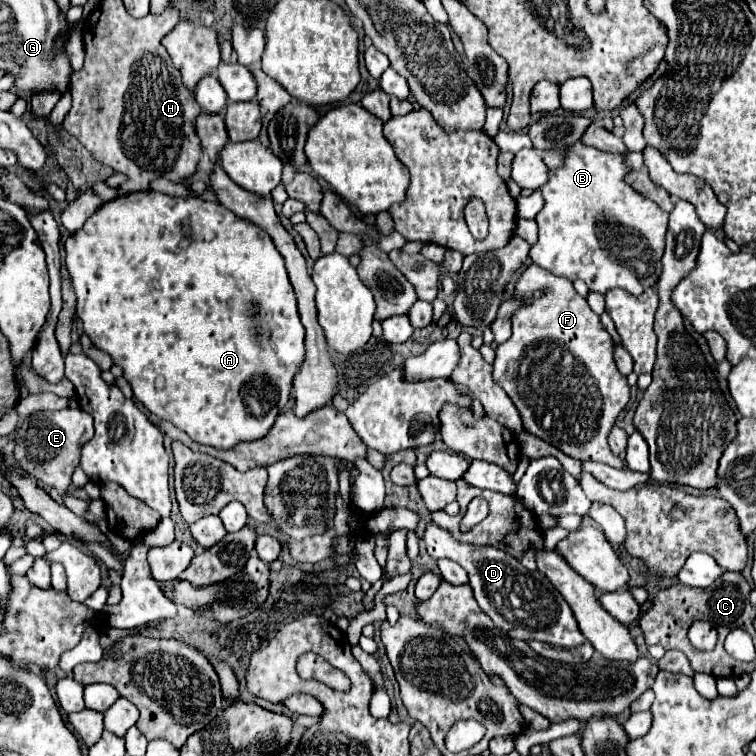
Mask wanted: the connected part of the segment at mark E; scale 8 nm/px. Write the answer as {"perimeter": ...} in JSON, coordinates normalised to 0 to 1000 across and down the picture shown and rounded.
{"perimeter":[[[86,540],[81,545],[49,545],[20,569],[20,608],[30,627],[86,653],[94,640],[97,619],[104,614],[110,585],[123,577],[123,553],[110,542]]]}

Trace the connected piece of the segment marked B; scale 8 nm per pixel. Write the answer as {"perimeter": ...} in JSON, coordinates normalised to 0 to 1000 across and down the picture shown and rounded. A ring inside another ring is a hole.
{"perimeter":[[[771,188],[750,193],[745,217],[729,225],[726,241],[713,249],[721,262],[721,272],[708,288],[713,299],[713,317],[702,328],[702,344],[755,373],[766,368],[779,378],[779,384],[795,389],[819,378],[837,392],[845,392],[853,381],[866,378],[874,362],[872,344],[880,331],[885,283],[827,241],[827,233],[832,228],[835,222],[827,217],[827,209],[821,204],[798,201]],[[795,286],[808,286],[827,302],[824,307],[845,307],[858,320],[864,349],[861,362],[853,365],[840,360],[811,333],[800,331],[800,325],[790,315],[790,296],[795,294]]]}

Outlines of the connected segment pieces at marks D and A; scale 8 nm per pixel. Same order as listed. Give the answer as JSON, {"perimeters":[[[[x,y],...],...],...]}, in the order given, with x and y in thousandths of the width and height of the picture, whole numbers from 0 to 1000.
{"perimeters":[[[[567,690],[560,714],[570,738],[594,738],[615,751],[631,799],[676,844],[716,847],[742,857],[763,857],[776,849],[776,844],[769,839],[763,828],[763,820],[753,799],[716,757],[694,754],[694,749],[687,741],[681,741],[665,728],[610,720],[591,701],[575,696],[573,690]]],[[[176,254],[165,259],[155,259],[147,267],[139,267],[107,304],[97,307],[86,320],[86,352],[91,357],[99,389],[102,389],[102,418],[110,426],[112,442],[123,450],[123,455],[139,463],[155,484],[163,487],[165,503],[173,508],[179,526],[208,553],[231,561],[237,569],[247,571],[253,582],[263,587],[274,587],[290,595],[308,593],[316,585],[343,582],[353,577],[356,566],[361,563],[366,548],[377,540],[388,500],[396,492],[396,484],[403,471],[401,444],[403,437],[398,434],[393,418],[393,402],[388,392],[388,381],[380,370],[377,347],[366,333],[364,323],[358,320],[356,310],[340,296],[319,291],[298,272],[287,267],[274,267],[263,259],[221,259],[213,254]]]]}

